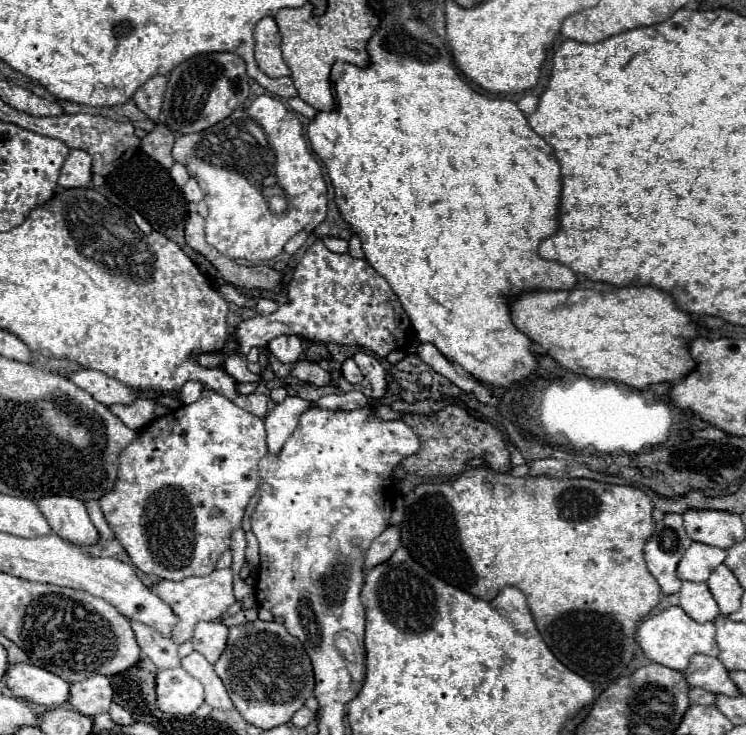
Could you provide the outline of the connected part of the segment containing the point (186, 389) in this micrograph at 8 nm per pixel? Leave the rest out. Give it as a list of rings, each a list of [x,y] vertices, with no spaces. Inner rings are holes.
[[[189,381],[183,385],[179,397],[181,397],[181,405],[189,405],[193,401],[197,401],[201,397],[201,391],[203,391],[203,385],[199,381]]]

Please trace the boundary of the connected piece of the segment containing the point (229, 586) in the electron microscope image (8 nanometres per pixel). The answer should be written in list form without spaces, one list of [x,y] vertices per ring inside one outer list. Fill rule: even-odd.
[[[215,569],[207,577],[187,577],[183,581],[161,581],[153,587],[153,593],[157,593],[165,603],[171,605],[175,615],[179,617],[179,623],[173,629],[173,641],[183,643],[189,641],[193,635],[193,629],[199,621],[213,621],[221,617],[237,599],[233,595],[233,573],[231,569]]]

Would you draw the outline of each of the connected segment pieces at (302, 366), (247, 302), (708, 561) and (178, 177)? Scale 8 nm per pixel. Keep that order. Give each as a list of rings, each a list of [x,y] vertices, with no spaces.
[[[299,359],[295,365],[293,365],[293,371],[291,375],[299,381],[307,381],[307,383],[313,383],[313,385],[329,385],[331,383],[331,375],[329,371],[321,369],[317,363],[311,363],[311,361],[305,361],[305,359]]]
[[[229,283],[221,285],[221,287],[217,289],[217,293],[219,293],[225,301],[235,303],[235,305],[239,305],[239,307],[255,307],[255,301],[253,301],[251,297],[247,297],[247,295],[239,293],[239,291],[237,291],[233,285],[229,285]]]
[[[691,543],[677,565],[677,577],[687,581],[707,581],[711,571],[723,563],[727,551],[705,543]]]
[[[173,163],[173,167],[169,169],[169,173],[171,173],[173,181],[175,181],[179,187],[183,187],[183,185],[187,183],[187,179],[189,179],[189,173],[187,173],[185,165],[181,165],[181,163]]]

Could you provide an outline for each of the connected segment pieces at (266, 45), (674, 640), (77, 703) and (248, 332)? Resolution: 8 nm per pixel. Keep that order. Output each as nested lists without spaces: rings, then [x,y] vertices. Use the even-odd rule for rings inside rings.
[[[263,17],[255,25],[255,61],[257,67],[269,77],[289,75],[291,69],[283,63],[281,57],[281,35],[273,17]]]
[[[671,607],[661,611],[659,615],[645,619],[637,629],[637,643],[641,645],[647,659],[677,671],[685,671],[691,657],[697,653],[705,653],[713,657],[719,655],[719,647],[715,643],[715,625],[693,621],[681,607]]]
[[[93,675],[81,683],[71,685],[71,705],[83,715],[95,717],[109,711],[113,701],[111,679],[105,675]]]
[[[319,239],[307,247],[303,259],[295,267],[287,297],[289,297],[289,301],[285,305],[281,305],[275,313],[251,317],[235,327],[233,335],[239,341],[241,353],[249,353],[251,347],[265,347],[271,339],[275,339],[279,335],[299,335],[299,337],[315,341],[315,343],[333,341],[339,345],[357,345],[357,347],[365,347],[367,351],[371,351],[377,357],[387,357],[395,349],[405,349],[407,343],[411,343],[415,339],[409,317],[403,311],[403,307],[401,307],[397,295],[393,293],[393,289],[389,287],[389,283],[365,259],[355,259],[349,253],[343,253],[343,255],[333,253]]]

